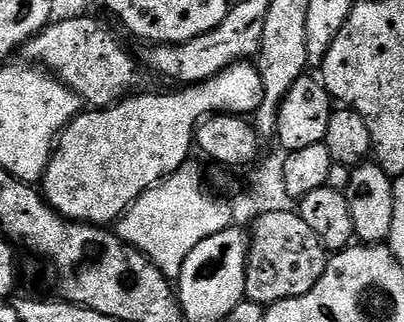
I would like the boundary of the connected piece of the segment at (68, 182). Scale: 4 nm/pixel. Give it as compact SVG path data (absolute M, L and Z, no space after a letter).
M249 61L231 65L223 73L219 73L215 77L211 77L202 83L185 85L180 89L171 90L175 91L169 91L166 95L141 95L142 93L134 93L122 99L120 103L113 104L113 106L108 109L86 110L65 126L64 131L61 132L55 144L53 158L49 160L49 167L45 171L45 178L43 180L43 194L60 215L64 215L66 219L72 219L82 223L92 223L94 225L116 224L117 220L128 211L129 206L131 206L139 196L150 191L152 187L160 183L162 179L174 175L184 163L190 162L191 155L189 155L189 150L194 150L197 129L200 127L202 119L207 119L210 115L239 115L249 117L259 109L261 102L264 100L263 77L260 76L258 68Z

